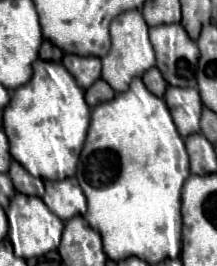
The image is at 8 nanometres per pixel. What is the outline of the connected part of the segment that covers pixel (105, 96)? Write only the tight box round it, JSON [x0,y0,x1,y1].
[86,79,116,107]

